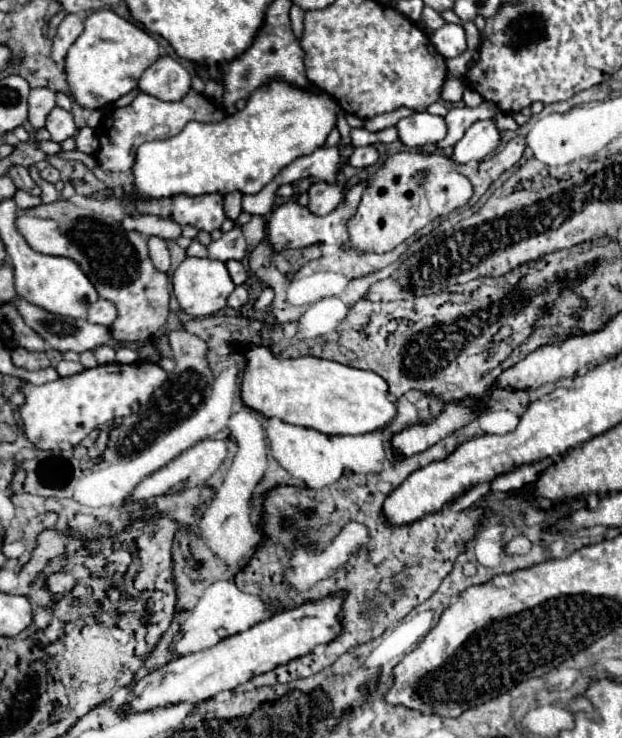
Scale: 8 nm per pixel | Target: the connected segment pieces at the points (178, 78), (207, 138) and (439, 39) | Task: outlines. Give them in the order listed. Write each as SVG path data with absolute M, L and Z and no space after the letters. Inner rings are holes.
M160 57L138 79L138 91L160 101L180 101L190 91L190 73L172 57Z
M272 81L270 85L262 85L262 89L258 89L258 93L248 99L242 111L236 111L234 115L228 115L218 123L190 121L178 135L170 139L142 143L136 149L136 159L132 165L134 191L140 199L162 199L176 195L198 197L206 193L226 195L232 191L254 195L264 185L268 185L290 161L312 153L314 149L318 149L318 145L324 145L328 133L336 125L336 111L338 105L334 105L334 99L328 93L302 93L302 89L298 87L282 85L282 81Z
M444 23L440 29L436 29L430 35L430 41L438 49L438 53L444 55L446 59L458 57L466 51L464 29L462 29L462 25L456 25L456 23Z

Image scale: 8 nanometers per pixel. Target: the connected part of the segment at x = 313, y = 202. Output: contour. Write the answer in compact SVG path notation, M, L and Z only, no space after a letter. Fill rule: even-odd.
M314 183L308 189L310 203L308 209L316 215L326 215L338 207L344 197L344 183Z

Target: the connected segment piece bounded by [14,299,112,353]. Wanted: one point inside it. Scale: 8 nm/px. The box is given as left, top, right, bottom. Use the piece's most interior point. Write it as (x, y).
(62, 333)

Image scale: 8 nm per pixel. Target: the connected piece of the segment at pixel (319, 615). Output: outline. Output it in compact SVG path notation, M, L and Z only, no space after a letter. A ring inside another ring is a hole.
M336 591L316 601L304 601L300 607L280 611L274 617L250 627L248 631L222 639L214 647L166 663L164 667L148 673L136 683L134 699L130 705L124 705L122 711L130 711L130 709L148 711L162 707L166 703L180 703L180 701L198 703L214 697L220 691L234 689L260 673L286 665L292 659L308 655L314 651L316 645L328 645L342 631L342 623L338 615L342 613L344 599L346 593Z

